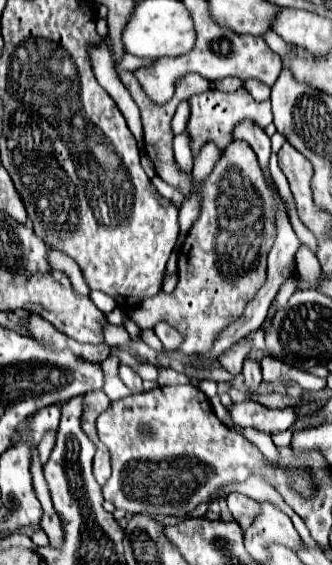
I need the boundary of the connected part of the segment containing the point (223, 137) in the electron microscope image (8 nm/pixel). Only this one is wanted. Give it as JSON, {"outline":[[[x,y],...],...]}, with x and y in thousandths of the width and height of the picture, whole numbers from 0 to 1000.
{"outline":[[[723,154],[717,161],[705,165],[669,165],[669,161],[614,161],[602,168],[584,168],[566,177],[572,184],[572,214],[566,214],[566,235],[578,242],[578,267],[584,274],[596,274],[602,260],[620,253],[620,250],[645,250],[663,267],[681,264],[681,253],[699,250],[699,228],[717,214],[753,207],[765,211],[789,228],[819,218],[819,196],[813,196],[813,179],[765,179],[759,168]]]}

